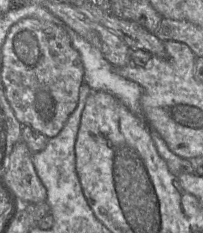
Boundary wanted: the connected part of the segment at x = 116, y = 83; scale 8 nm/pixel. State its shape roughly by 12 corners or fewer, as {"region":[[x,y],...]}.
{"region":[[66,26],[84,81],[142,117],[142,87],[119,75],[102,52]]}

